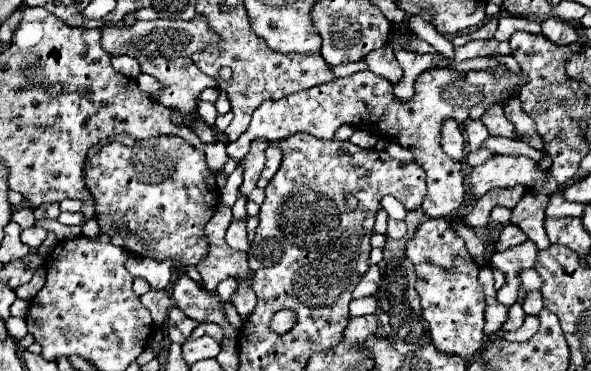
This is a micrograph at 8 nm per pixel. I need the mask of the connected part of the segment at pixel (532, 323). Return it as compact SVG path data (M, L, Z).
M526 316L524 324L522 324L518 330L514 330L514 332L502 332L500 336L502 336L504 340L508 340L508 342L526 342L526 340L530 340L536 332L538 332L538 318L536 318L536 316Z

